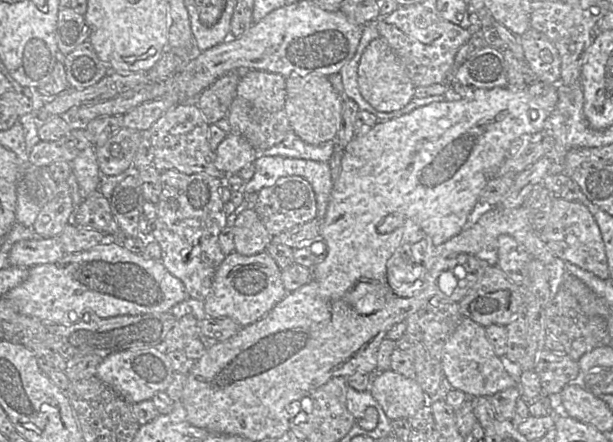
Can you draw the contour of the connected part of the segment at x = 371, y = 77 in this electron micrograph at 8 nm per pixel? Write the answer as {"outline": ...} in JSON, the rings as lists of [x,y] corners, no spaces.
{"outline":[[[382,37],[371,41],[361,56],[358,66],[358,85],[364,99],[380,112],[403,108],[413,99],[416,89],[403,62]]]}

